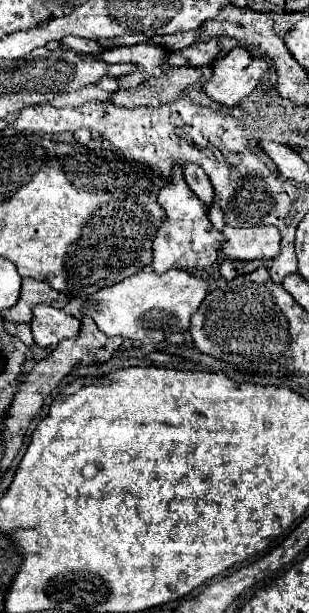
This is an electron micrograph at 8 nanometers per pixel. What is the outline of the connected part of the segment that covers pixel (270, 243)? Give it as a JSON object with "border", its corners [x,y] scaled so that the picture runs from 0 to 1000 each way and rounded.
{"border":[[[883,367],[761,374],[728,370],[722,413],[735,423],[819,426],[819,423],[883,423],[903,416],[903,377]]]}

